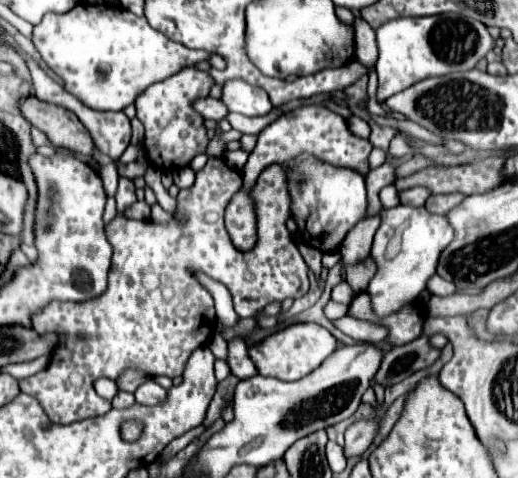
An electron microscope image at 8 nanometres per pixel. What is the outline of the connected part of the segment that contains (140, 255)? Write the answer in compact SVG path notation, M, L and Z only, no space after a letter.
M223 158L207 160L205 168L197 172L197 180L191 188L181 190L177 196L177 212L185 218L185 224L177 224L171 220L169 224L155 224L147 220L129 220L125 218L125 210L133 204L133 182L127 178L119 178L119 188L115 194L117 200L117 216L105 226L107 240L113 246L113 260L107 278L107 290L103 296L91 298L89 302L51 302L43 312L33 316L33 328L39 334L55 332L57 346L53 348L51 362L45 370L19 380L21 392L37 398L45 414L53 424L71 424L77 420L93 418L106 414L111 402L101 398L95 391L93 382L97 378L117 380L125 370L135 368L145 372L147 376L181 376L187 358L191 352L209 342L215 330L215 306L211 294L193 278L191 270L201 270L211 278L223 282L231 296L239 316L251 318L255 312L263 310L273 300L285 298L301 298L309 290L309 266L301 258L285 222L289 218L289 192L285 182L285 172L279 164L269 166L257 180L253 188L253 196L257 202L257 228L259 240L251 252L239 252L223 228L225 206L231 196L241 188L241 174L225 164Z

